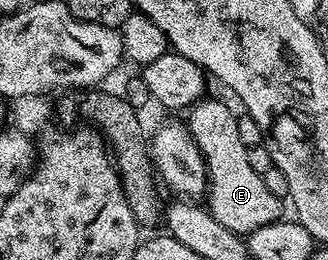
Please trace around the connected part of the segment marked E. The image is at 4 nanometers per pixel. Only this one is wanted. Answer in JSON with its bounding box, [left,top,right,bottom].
[184,98,283,238]

